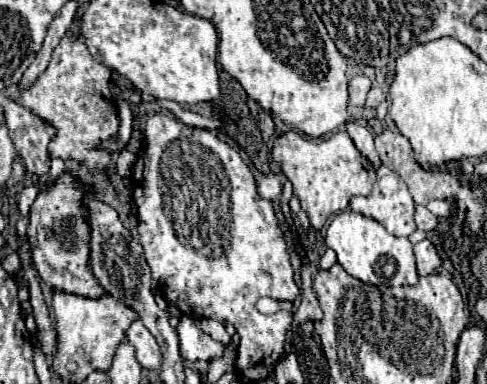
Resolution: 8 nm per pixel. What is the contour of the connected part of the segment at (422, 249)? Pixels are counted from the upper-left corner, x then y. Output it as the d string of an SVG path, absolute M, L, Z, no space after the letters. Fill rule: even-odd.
M423 239L421 243L417 243L415 247L415 257L417 257L417 271L421 277L433 273L439 265L441 265L441 257L437 253L437 249L433 247L431 241Z

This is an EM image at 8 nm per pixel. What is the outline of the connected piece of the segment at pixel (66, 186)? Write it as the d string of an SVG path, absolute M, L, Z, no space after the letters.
M69 171L61 173L61 177L51 183L51 193L43 191L33 201L27 237L37 273L51 289L99 299L105 295L105 289L97 283L93 271L89 271L89 223L85 223L85 203L81 203L87 193L95 193L95 187L83 185Z

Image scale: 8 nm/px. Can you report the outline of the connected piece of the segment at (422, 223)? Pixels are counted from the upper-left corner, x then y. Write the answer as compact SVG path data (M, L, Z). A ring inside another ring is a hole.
M423 205L415 207L415 223L421 231L433 231L437 227L437 217Z

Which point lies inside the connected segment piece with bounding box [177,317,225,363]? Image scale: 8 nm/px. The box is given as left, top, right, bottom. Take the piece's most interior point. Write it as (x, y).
(195, 345)

